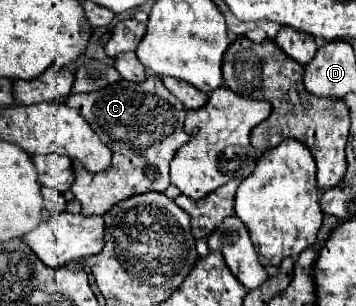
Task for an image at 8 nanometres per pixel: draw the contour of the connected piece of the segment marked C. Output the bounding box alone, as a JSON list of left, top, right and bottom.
[66,76,190,216]

